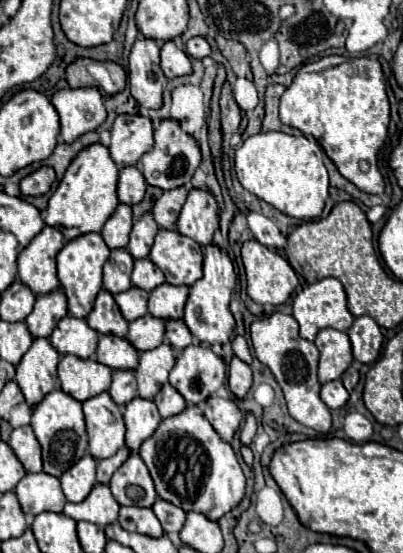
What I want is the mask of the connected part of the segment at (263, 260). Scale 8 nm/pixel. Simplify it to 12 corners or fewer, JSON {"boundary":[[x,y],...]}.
{"boundary":[[258,241],[242,245],[248,295],[280,305],[298,285],[290,263]]}

